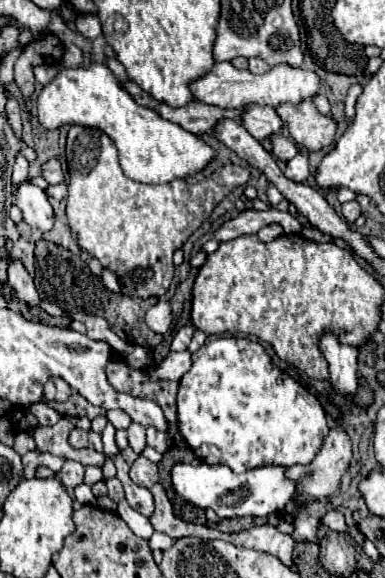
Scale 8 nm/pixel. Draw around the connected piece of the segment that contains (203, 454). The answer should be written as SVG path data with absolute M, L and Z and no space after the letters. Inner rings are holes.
M240 337L206 341L192 353L192 367L182 375L178 387L178 429L198 459L210 465L228 465L234 473L262 465L308 465L330 431L320 401L280 371L260 343Z

